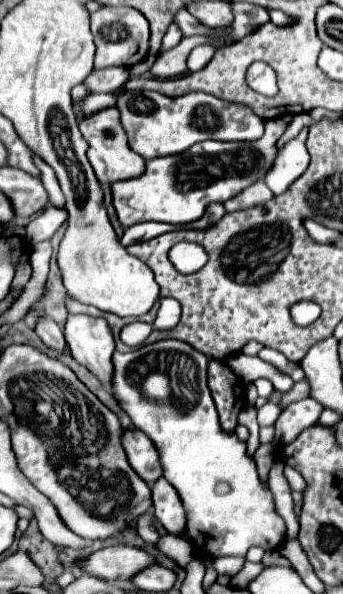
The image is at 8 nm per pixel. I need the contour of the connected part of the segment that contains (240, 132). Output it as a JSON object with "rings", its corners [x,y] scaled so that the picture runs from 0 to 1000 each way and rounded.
{"rings":[[[359,150],[341,160],[353,210],[370,224],[376,247],[417,268],[510,261],[574,237],[749,237],[767,231],[773,204],[749,197],[714,177],[679,177],[644,170],[609,157],[545,157],[528,163],[487,163],[458,153],[376,153]]]}

